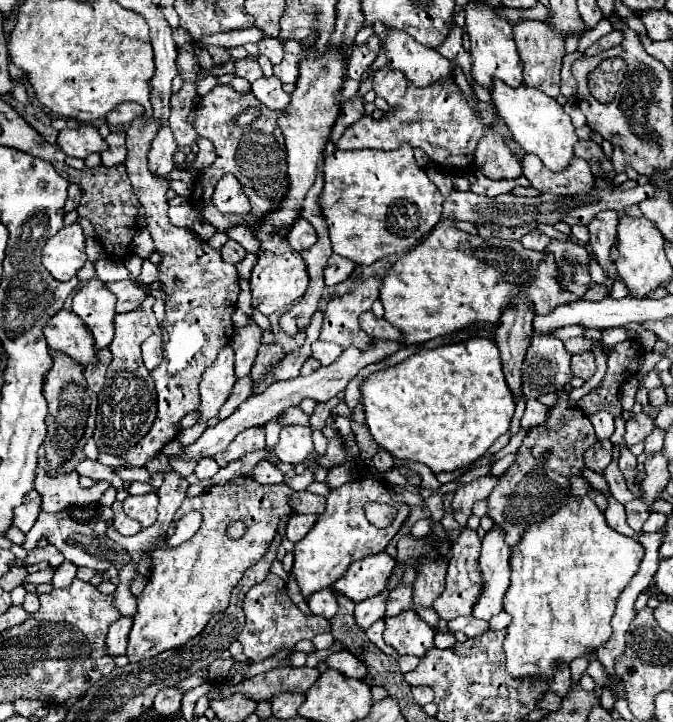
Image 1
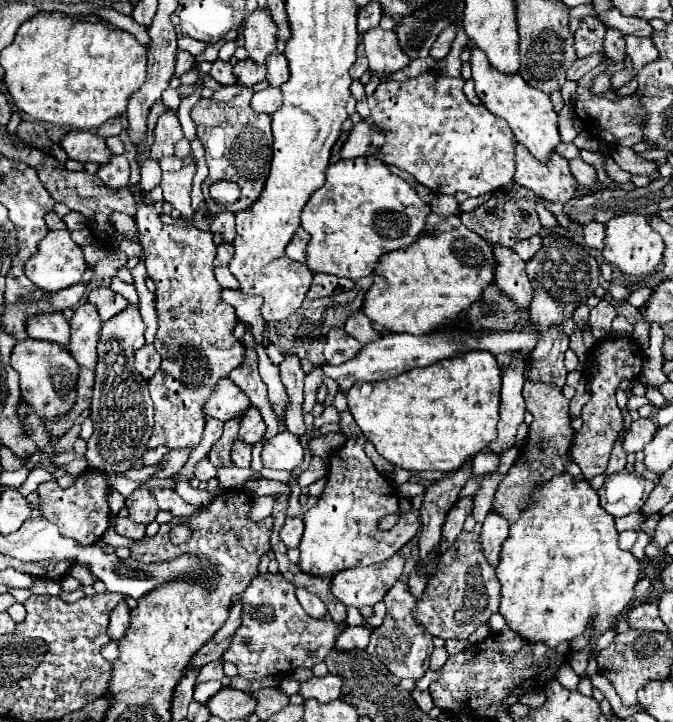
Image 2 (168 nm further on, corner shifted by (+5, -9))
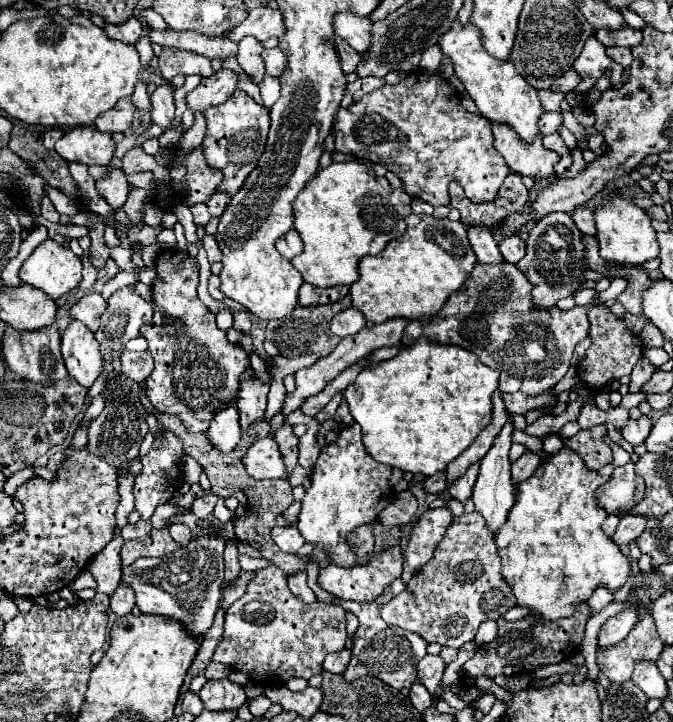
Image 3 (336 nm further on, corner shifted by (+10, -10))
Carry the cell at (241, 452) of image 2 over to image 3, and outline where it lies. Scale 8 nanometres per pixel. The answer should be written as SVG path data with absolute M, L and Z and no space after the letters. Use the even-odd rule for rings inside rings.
M230 406L220 410L208 428L208 440L220 452L230 452L240 440L240 424L238 424L238 408Z

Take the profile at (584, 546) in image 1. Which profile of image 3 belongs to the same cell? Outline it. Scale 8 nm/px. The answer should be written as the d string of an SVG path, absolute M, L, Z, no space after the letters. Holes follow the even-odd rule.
M564 446L558 454L546 458L544 464L540 464L540 466L536 468L536 472L534 472L528 480L520 482L520 484L516 486L516 490L518 490L516 502L514 502L512 510L508 512L506 524L500 528L500 532L496 532L496 544L498 544L500 558L502 558L502 574L504 574L506 582L512 586L512 590L514 590L514 594L516 594L516 598L518 598L518 606L528 606L528 608L532 610L532 614L538 616L538 618L542 618L542 620L558 620L558 618L568 618L568 616L572 616L572 614L574 614L574 608L576 608L580 602L588 600L598 584L604 584L606 588L610 588L612 592L616 592L620 586L624 586L624 582L626 582L626 578L628 578L628 574L630 574L630 560L628 560L628 556L624 556L624 554L620 552L620 548L618 548L618 546L602 532L602 528L600 528L600 524L606 520L608 514L604 514L604 508L598 504L598 500L596 500L596 490L598 490L604 482L606 482L606 478L602 478L602 476L600 476L598 472L594 472L594 470L588 470L588 466L584 464L584 460L582 460L576 452L572 452L568 446Z

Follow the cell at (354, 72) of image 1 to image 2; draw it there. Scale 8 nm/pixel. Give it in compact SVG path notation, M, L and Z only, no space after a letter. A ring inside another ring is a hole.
M359 43L359 47L357 47L357 61L355 61L355 65L351 67L351 77L353 79L361 79L361 75L367 71L367 59L365 59L365 51L363 51L363 47L361 47L361 43Z

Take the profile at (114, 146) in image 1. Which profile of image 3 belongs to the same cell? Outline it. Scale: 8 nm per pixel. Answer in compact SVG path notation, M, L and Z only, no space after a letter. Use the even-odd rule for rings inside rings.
M120 168L110 170L108 178L98 180L96 182L96 190L112 208L122 208L124 202L126 202L128 192L130 192L126 176L124 176L124 172Z

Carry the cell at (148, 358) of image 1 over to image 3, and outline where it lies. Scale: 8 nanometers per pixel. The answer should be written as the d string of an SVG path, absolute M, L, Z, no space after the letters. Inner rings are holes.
M124 352L122 354L122 372L126 378L142 382L154 370L154 360L150 352Z

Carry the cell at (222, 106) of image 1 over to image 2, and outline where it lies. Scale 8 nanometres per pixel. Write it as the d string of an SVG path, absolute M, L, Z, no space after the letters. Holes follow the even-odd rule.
M245 89L231 101L219 103L215 99L199 99L199 103L191 109L191 119L197 125L197 137L205 147L205 159L209 167L209 175L203 181L203 195L205 205L209 197L209 185L215 181L233 181L241 187L241 197L233 205L213 205L213 209L207 207L211 215L217 215L219 211L245 211L249 203L257 201L257 195L265 189L265 179L269 175L269 163L271 163L271 117L269 115L257 115L253 109L249 109L251 89Z

